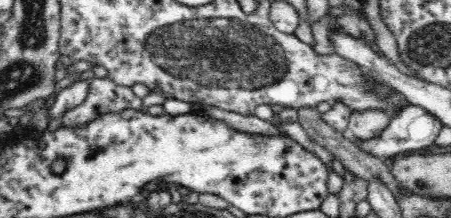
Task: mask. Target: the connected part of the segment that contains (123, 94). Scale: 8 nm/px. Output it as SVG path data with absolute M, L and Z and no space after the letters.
M108 78L91 79L87 100L65 113L63 125L77 127L93 121L103 113L119 113L123 109L141 110L142 100L135 96L131 88L116 85Z

